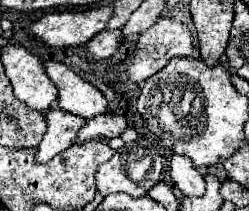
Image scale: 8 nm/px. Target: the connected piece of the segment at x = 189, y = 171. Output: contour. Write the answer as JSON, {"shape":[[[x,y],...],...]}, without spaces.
{"shape":[[[176,153],[170,155],[170,175],[172,175],[172,181],[176,183],[176,187],[184,195],[204,195],[204,191],[206,191],[204,177],[192,165],[192,161],[188,157],[180,157]]]}

